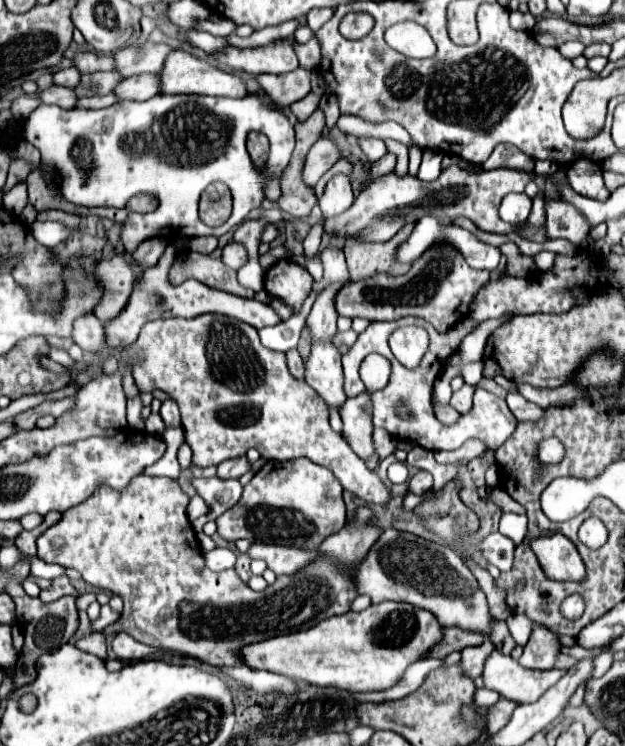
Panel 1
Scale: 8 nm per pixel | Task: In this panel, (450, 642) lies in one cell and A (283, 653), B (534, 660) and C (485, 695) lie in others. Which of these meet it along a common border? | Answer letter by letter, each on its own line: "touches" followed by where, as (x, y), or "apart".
A: touches (437, 643)
B: apart
C: apart

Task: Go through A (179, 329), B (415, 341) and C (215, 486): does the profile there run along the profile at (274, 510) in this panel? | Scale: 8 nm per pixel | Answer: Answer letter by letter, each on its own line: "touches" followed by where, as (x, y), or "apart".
A: touches (336, 478)
B: apart
C: touches (231, 507)

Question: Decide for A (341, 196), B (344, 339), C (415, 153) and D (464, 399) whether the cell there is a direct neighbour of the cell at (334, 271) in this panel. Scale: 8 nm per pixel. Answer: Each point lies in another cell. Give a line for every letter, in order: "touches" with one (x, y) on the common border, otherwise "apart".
A: apart
B: apart
C: apart
D: apart

